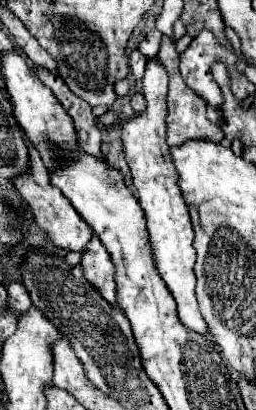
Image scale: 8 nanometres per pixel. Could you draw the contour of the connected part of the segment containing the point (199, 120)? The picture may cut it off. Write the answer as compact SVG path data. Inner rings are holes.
M163 34L161 38L161 48L157 58L163 62L167 74L169 74L169 94L167 94L167 108L169 108L169 116L167 116L167 144L169 146L181 146L181 142L189 142L189 138L207 138L213 142L221 142L223 140L223 130L207 120L207 104L205 100L195 94L189 86L185 86L181 74L179 74L179 54L175 52L175 42Z

